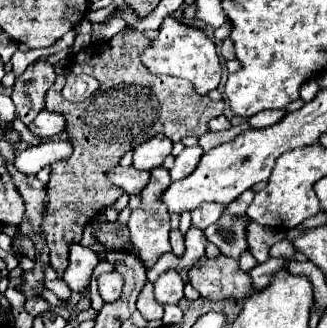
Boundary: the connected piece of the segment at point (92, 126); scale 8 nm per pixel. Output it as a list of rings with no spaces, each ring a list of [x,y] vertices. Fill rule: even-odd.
[[[119,32],[107,41],[107,47],[94,43],[75,54],[75,66],[80,66],[80,74],[99,80],[93,98],[83,102],[65,100],[61,96],[61,76],[57,78],[55,88],[47,92],[47,110],[67,118],[67,132],[73,136],[75,148],[69,160],[51,164],[53,172],[47,184],[49,202],[41,222],[41,232],[51,250],[49,264],[59,278],[63,278],[63,272],[69,266],[69,246],[81,240],[85,224],[123,194],[121,188],[107,180],[107,172],[119,164],[121,156],[157,134],[165,134],[173,142],[179,142],[185,136],[201,136],[209,132],[209,120],[225,110],[225,102],[197,94],[193,84],[183,78],[151,76],[147,68],[139,64],[139,52],[147,48],[147,42],[149,40],[141,32]]]

